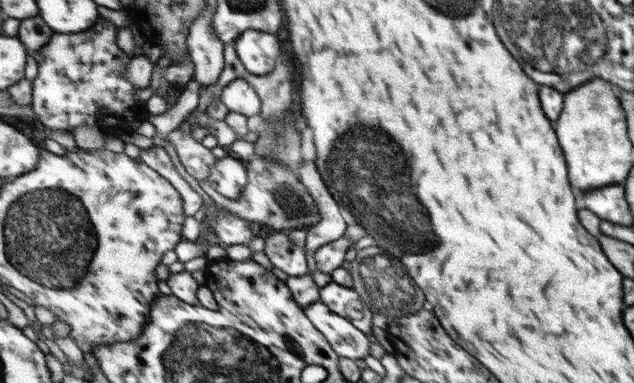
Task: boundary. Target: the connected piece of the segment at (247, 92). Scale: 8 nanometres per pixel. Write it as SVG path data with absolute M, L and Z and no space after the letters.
M239 77L231 80L222 88L219 100L228 111L233 111L244 117L252 117L252 115L261 113L258 96L252 87Z

